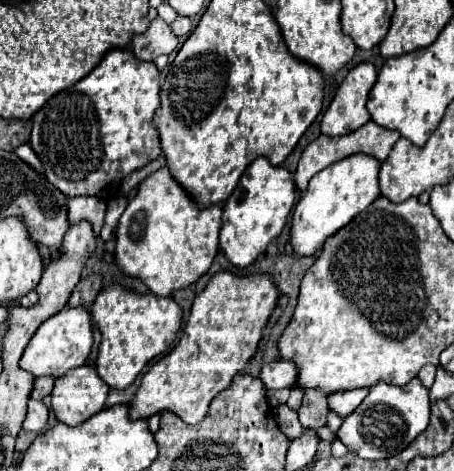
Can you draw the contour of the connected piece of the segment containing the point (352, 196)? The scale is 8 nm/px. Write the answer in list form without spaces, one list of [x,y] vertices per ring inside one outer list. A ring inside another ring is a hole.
[[[353,155],[329,165],[329,169],[323,169],[321,173],[317,173],[317,177],[313,177],[293,213],[291,239],[289,239],[293,247],[291,251],[293,257],[315,255],[325,243],[325,239],[331,237],[331,233],[337,233],[357,213],[361,213],[379,197],[379,183],[377,183],[379,167],[381,163],[369,155]]]

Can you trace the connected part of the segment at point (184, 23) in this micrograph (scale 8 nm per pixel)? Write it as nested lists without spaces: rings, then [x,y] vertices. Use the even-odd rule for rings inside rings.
[[[177,17],[173,23],[171,23],[171,29],[177,37],[183,37],[183,35],[189,35],[191,33],[191,19],[189,17]]]

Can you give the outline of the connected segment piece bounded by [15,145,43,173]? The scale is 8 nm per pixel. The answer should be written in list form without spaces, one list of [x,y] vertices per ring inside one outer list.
[[[21,145],[17,151],[17,157],[21,157],[25,163],[29,163],[29,165],[33,165],[33,169],[37,169],[39,173],[43,173],[43,167],[41,167],[41,161],[39,161],[39,157],[33,153],[33,149],[29,147],[29,145]]]

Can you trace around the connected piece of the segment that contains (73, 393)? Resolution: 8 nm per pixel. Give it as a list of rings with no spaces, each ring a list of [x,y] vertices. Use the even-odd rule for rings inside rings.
[[[79,367],[55,381],[51,393],[51,407],[55,419],[69,427],[81,425],[105,405],[109,387],[93,367]]]

